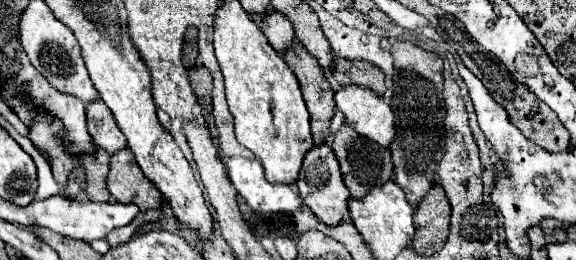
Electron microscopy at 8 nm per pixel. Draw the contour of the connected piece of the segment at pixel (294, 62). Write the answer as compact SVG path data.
M294 40L290 50L286 50L284 60L300 82L300 90L304 94L304 102L308 106L310 120L312 120L314 144L316 146L324 144L330 134L328 132L330 120L336 110L334 92L330 88L330 82L328 82L326 74L322 72L320 64L306 52L306 48L302 48L302 44L298 40Z

